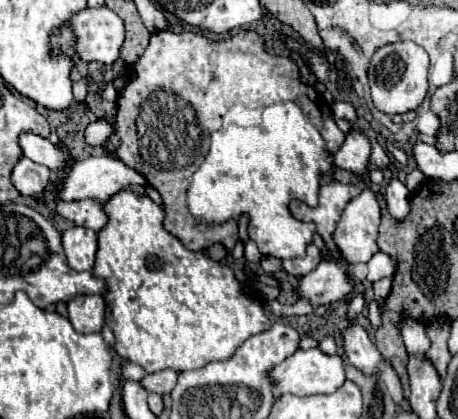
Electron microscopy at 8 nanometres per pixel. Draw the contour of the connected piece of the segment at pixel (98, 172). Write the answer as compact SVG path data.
M104 155L104 157L88 157L84 161L76 161L68 173L64 175L62 183L56 189L56 199L60 201L78 201L78 199L96 199L100 203L106 203L112 195L116 195L118 191L122 191L126 185L136 183L136 185L144 185L146 179L134 171L132 167L124 165L120 159L112 157L112 155Z

